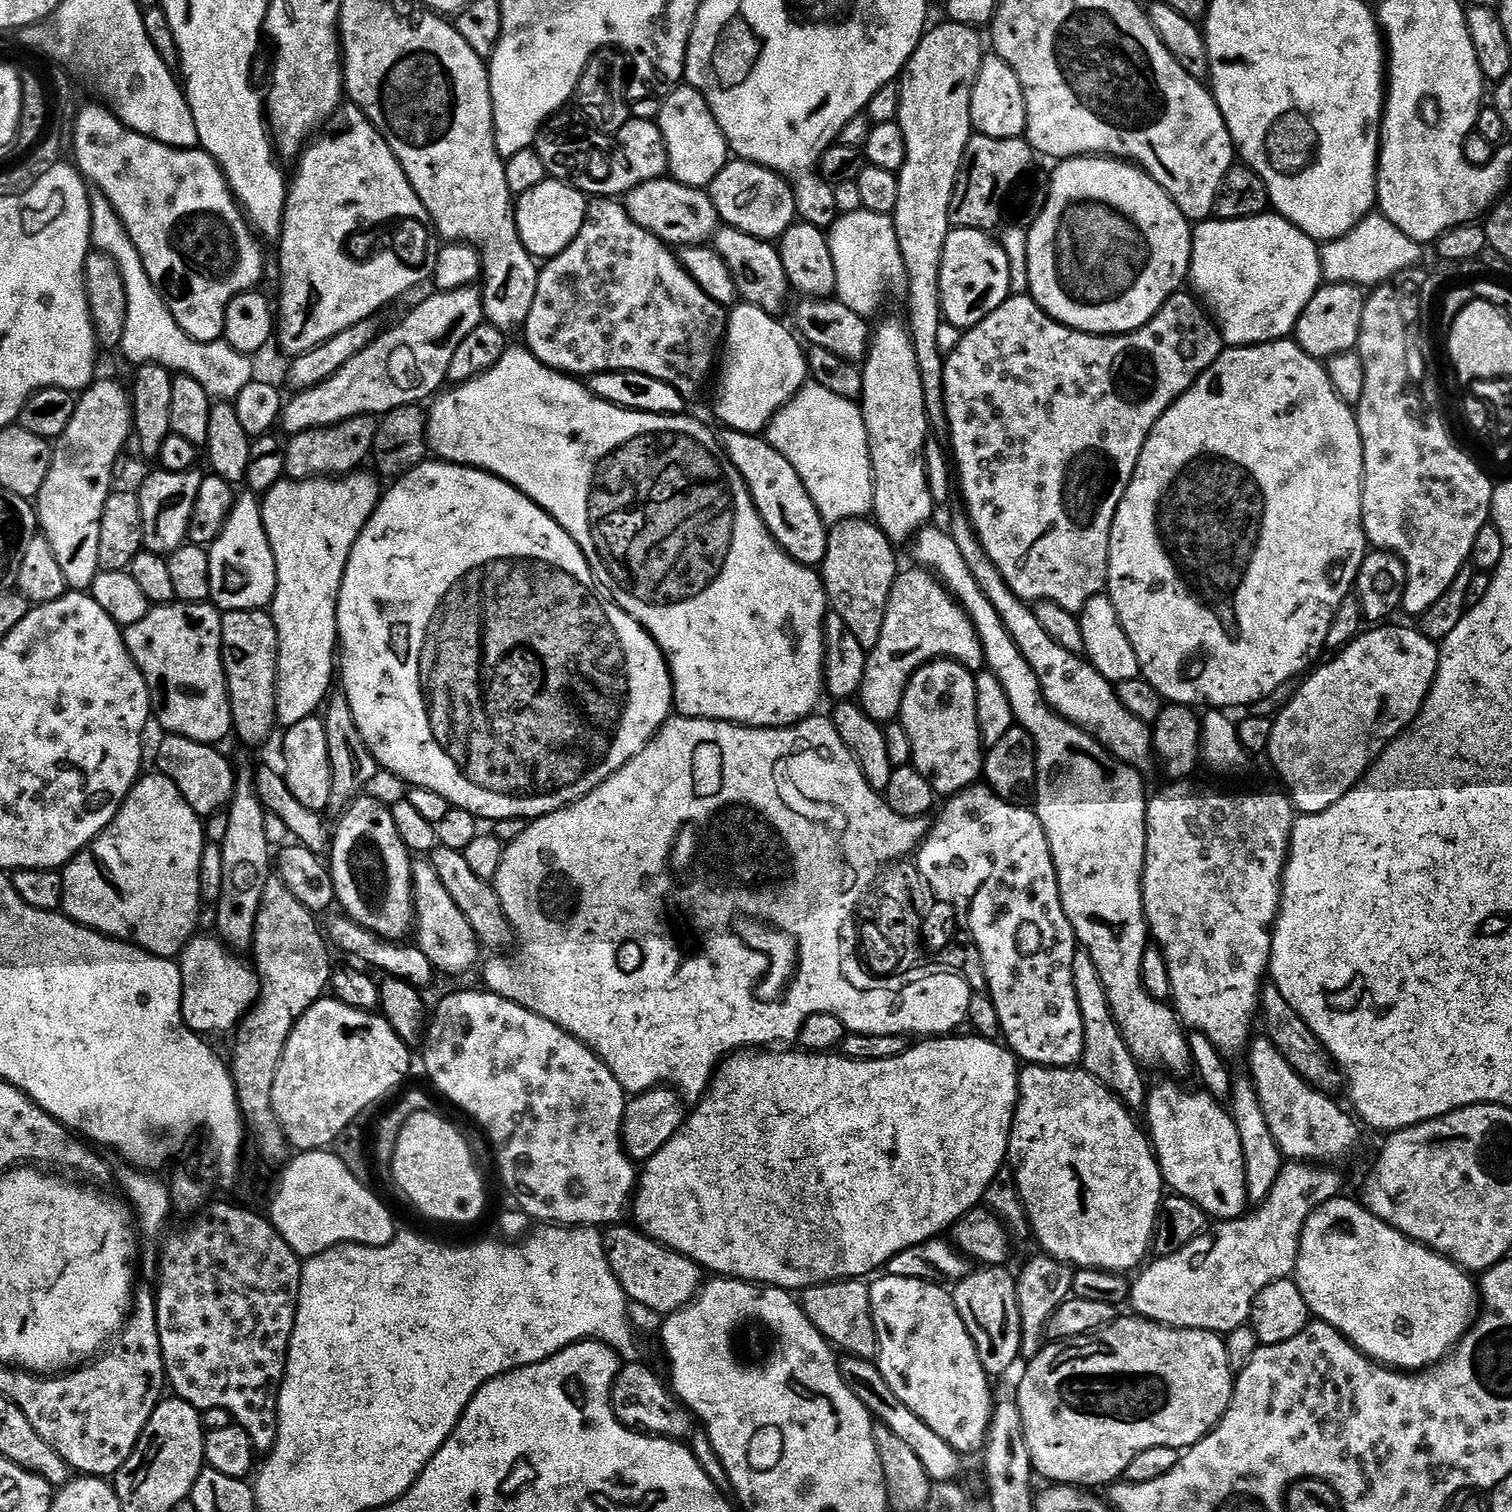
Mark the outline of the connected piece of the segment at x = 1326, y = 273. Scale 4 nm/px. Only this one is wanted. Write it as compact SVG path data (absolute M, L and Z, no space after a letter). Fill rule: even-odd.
M1369 214L1342 238L1327 241L1320 248L1322 276L1329 284L1358 284L1375 286L1384 284L1406 268L1421 263L1425 249L1414 238L1406 238L1394 222L1382 214Z

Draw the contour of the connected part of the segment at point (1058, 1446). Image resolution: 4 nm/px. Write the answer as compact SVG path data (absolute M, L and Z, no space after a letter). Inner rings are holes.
M1135 1314L1121 1315L1119 1318L1099 1328L1097 1332L1089 1332L1087 1336L1070 1338L1067 1342L1048 1342L1033 1360L1027 1361L1028 1369L1020 1380L1020 1389L1014 1393L1014 1399L1020 1406L1024 1422L1024 1437L1030 1450L1032 1470L1037 1477L1052 1480L1056 1486L1079 1486L1084 1490L1096 1490L1099 1484L1111 1485L1123 1477L1126 1466L1142 1454L1142 1450L1150 1450L1154 1446L1170 1446L1177 1450L1187 1450L1208 1435L1219 1424L1222 1417L1232 1405L1232 1391L1236 1388L1234 1370L1228 1357L1228 1341L1221 1333L1207 1332L1197 1328L1170 1328L1167 1324L1156 1324L1153 1320L1145 1320Z

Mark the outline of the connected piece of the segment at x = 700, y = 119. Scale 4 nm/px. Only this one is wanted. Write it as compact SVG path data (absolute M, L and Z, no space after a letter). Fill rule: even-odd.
M677 86L663 97L658 123L668 151L671 179L691 188L707 189L730 163L730 149L706 98L691 86Z

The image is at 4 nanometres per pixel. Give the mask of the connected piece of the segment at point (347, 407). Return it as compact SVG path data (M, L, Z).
M469 286L449 292L433 291L431 295L417 308L410 309L401 324L396 324L393 328L391 325L381 332L377 340L366 346L366 350L362 350L362 354L354 354L354 358L350 358L350 362L346 362L342 370L326 378L326 382L304 392L296 392L292 397L289 395L284 401L284 409L281 410L278 421L278 428L285 432L285 437L291 438L315 428L329 428L359 416L379 418L407 404L423 405L431 401L445 387L450 362L454 359L458 346L462 346L466 334L474 334L478 325L485 323L484 293L479 287Z

